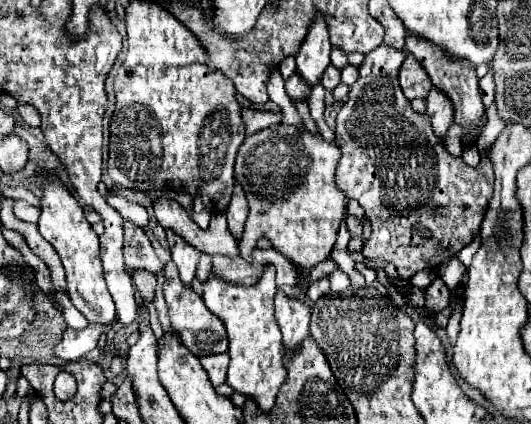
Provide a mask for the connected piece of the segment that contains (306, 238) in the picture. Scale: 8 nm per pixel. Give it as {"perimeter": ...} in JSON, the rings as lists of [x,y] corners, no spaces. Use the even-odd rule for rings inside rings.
{"perimeter":[[[279,124],[273,128],[273,136],[269,132],[271,128],[259,130],[253,136],[245,138],[237,152],[235,176],[245,188],[249,202],[249,216],[239,242],[239,252],[245,260],[249,260],[249,254],[255,248],[257,240],[261,236],[267,236],[281,254],[291,258],[303,270],[309,270],[327,258],[327,254],[335,246],[339,224],[347,216],[347,196],[335,184],[335,168],[337,160],[341,160],[341,148],[337,148],[337,142],[327,142],[321,134],[313,134],[297,126]]]}

